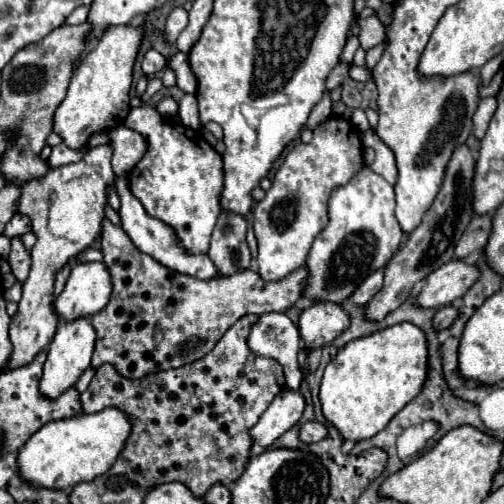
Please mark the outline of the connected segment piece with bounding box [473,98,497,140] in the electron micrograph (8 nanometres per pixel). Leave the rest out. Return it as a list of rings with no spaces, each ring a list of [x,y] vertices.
[[[483,98],[483,100],[479,102],[479,108],[477,108],[477,112],[475,112],[475,120],[473,120],[473,124],[475,124],[473,134],[475,134],[477,140],[481,140],[481,138],[485,136],[487,126],[489,126],[489,120],[491,120],[495,108],[497,108],[495,98]]]

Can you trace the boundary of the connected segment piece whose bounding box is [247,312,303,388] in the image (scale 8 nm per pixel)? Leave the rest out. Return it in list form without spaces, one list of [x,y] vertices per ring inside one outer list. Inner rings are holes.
[[[269,312],[263,314],[251,328],[247,346],[255,356],[275,358],[285,370],[285,386],[299,388],[303,380],[303,372],[297,362],[299,342],[299,330],[289,316],[281,312]]]

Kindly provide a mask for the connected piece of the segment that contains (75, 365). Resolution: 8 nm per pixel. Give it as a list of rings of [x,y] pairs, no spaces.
[[[75,318],[71,322],[61,322],[55,338],[51,340],[49,348],[47,348],[47,362],[43,366],[43,378],[41,378],[41,392],[47,398],[57,398],[59,394],[63,394],[67,388],[71,388],[79,376],[89,368],[91,364],[91,356],[93,356],[93,348],[95,348],[95,328],[91,324],[89,318]]]

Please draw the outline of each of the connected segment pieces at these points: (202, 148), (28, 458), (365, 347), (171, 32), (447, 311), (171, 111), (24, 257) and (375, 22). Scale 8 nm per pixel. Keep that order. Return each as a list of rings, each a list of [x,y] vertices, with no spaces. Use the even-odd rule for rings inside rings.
[[[151,106],[133,108],[125,118],[125,126],[141,132],[149,142],[147,154],[127,176],[131,192],[139,198],[147,214],[175,228],[179,244],[183,244],[189,252],[207,252],[211,232],[221,212],[221,156],[199,132],[185,128],[183,124],[161,120],[161,114]]]
[[[105,408],[95,414],[79,412],[73,418],[53,420],[39,428],[19,452],[19,472],[35,488],[69,490],[79,482],[93,480],[111,468],[123,444],[131,436],[133,420],[119,408]]]
[[[399,322],[347,342],[323,374],[319,398],[325,418],[339,428],[345,440],[359,442],[381,432],[391,416],[421,392],[429,372],[427,348],[425,332],[411,322]]]
[[[183,6],[173,8],[173,12],[167,16],[167,24],[165,24],[165,42],[175,44],[177,36],[181,34],[181,30],[187,26],[187,10]]]
[[[453,304],[439,308],[437,314],[435,314],[435,318],[433,318],[435,330],[445,330],[445,328],[449,328],[449,326],[455,322],[457,316],[459,316],[459,310],[457,310]]]
[[[165,98],[165,100],[161,100],[159,106],[157,106],[157,110],[159,110],[161,114],[165,114],[165,116],[177,118],[177,102],[175,102],[173,98]]]
[[[13,238],[11,240],[11,254],[9,254],[9,264],[11,270],[15,274],[15,278],[23,284],[27,280],[29,274],[29,266],[31,266],[31,258],[29,258],[29,250],[25,250],[21,238]]]
[[[375,14],[369,16],[369,18],[357,18],[357,24],[361,28],[359,42],[361,42],[363,50],[369,50],[369,48],[373,48],[373,46],[383,42],[385,26],[383,26],[383,22]]]

